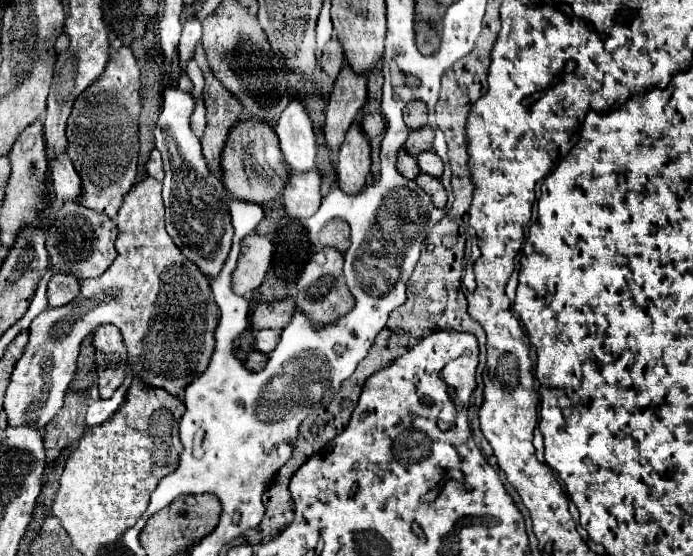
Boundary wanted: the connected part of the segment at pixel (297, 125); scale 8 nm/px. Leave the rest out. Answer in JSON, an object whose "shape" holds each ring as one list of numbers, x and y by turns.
{"shape":[[293,100,275,124,275,134,279,136,281,152,285,162,293,172,305,172,315,168,315,134,313,124,305,108]]}

